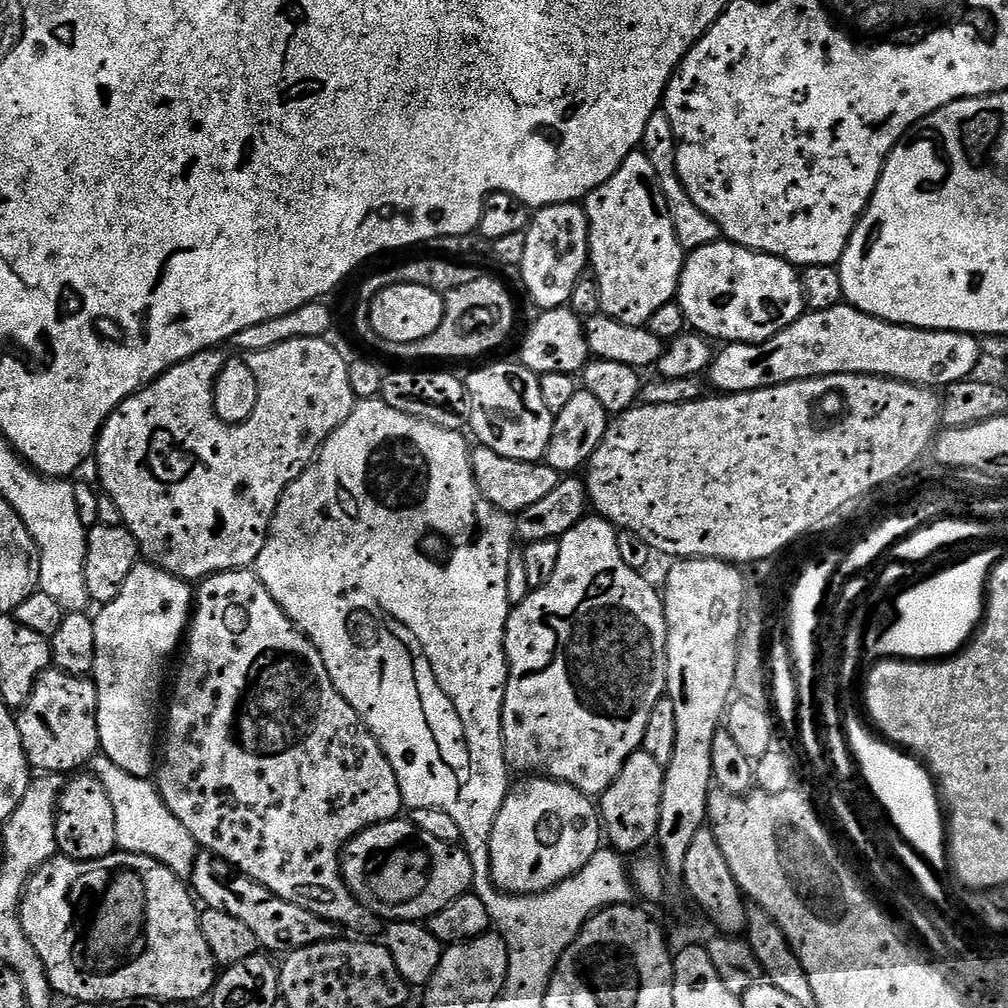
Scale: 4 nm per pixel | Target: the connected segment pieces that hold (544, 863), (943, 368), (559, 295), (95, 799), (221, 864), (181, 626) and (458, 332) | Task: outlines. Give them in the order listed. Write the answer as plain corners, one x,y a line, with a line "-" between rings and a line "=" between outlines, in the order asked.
533,775
521,784
513,783
502,802
502,810
494,822
492,839
488,842
488,856
492,860
492,880
502,892
513,896
536,896
557,888
566,878
576,876
594,858
602,846
602,821
593,797
579,792
561,780
=
847,302
840,303
836,308
830,310
822,310
814,312
811,310
805,311
803,316
794,321
790,326
783,328
778,334
774,334
774,338
763,340
761,344
728,344
727,346
715,353
714,359
710,365
710,377
716,386
715,391
720,394
735,394
738,392
753,392
759,388
773,388
779,384
789,384
795,380
809,380
810,378
818,378
819,376
833,376
834,374
846,374
853,372
859,376
885,376
891,380
901,380
907,384
919,384
925,388
933,390
943,389
945,386
957,384
960,380
969,379
973,375
972,372
976,368
976,363
982,360
982,344
977,337
971,332
932,332
929,328
907,328
905,324
891,324
889,320
880,320
877,316
866,314
862,310
853,308
=
579,203
552,204
548,208
539,209
531,217
530,223
523,233
524,247
520,254
518,267
524,279
524,288
528,296
537,304
537,309
562,308
571,301
574,286
578,286
580,276
589,267
588,255
588,214
=
84,774
73,775
69,779
73,780
61,787
60,799
56,801
56,847
71,860
106,858
117,851
114,806
95,775
80,775
=
201,851
197,855
192,867
190,888
205,909
213,908
222,914
230,914
230,918
238,918
238,922
250,926
256,935
257,945
261,949
269,948
264,949
269,953
287,954
323,940
337,939
337,925
326,918
318,918
318,914
310,914
310,910
294,902
278,898
266,886
240,875
231,864
218,859
212,852
=
137,562
130,570
122,590
114,602
103,605
100,613
95,613
94,666
91,675
98,690
98,738
100,752
122,766
126,774
148,778
158,767
158,736
156,740
156,707
160,704
160,691
164,688
164,659
181,647
190,627
190,617
194,611
194,588
187,580
179,580
168,572
163,572
154,564
=
482,274
474,282
466,282
466,286
447,292
444,317
434,334
418,342
389,344
386,351
400,360
468,360
498,347
511,334
515,320
516,308
507,286
488,274

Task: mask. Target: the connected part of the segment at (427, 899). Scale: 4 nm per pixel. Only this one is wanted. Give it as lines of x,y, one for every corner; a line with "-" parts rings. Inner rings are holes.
397,818
362,830
344,847
342,871
348,889
365,904
377,918
384,922
397,920
427,921
438,910
450,906
459,896
469,895
474,870
472,857
463,847
447,844
414,826
411,819

